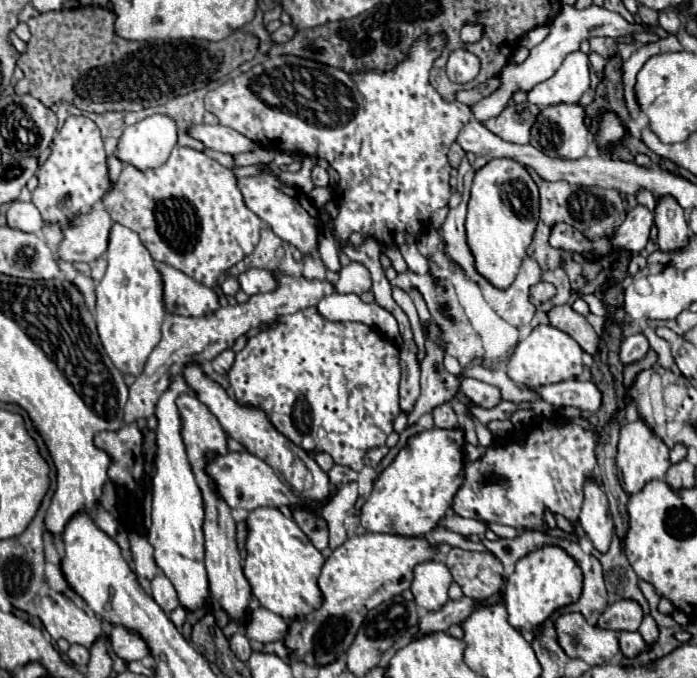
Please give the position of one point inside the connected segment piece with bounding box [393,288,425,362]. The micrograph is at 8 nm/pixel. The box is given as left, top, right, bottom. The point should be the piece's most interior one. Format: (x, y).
(401, 298)

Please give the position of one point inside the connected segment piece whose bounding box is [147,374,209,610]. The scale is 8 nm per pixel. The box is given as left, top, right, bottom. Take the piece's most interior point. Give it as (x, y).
(176, 535)

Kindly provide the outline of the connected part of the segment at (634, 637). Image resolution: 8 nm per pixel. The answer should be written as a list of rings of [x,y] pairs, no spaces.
[[[619,632],[619,646],[623,656],[633,658],[645,648],[645,640],[641,638],[639,632]]]

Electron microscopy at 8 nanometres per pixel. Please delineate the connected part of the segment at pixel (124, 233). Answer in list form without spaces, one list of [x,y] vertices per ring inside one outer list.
[[[113,224],[111,228],[105,258],[109,266],[103,280],[97,286],[95,308],[99,338],[113,364],[123,374],[137,376],[145,366],[147,356],[161,340],[161,324],[165,318],[163,278],[139,236],[121,224]]]

